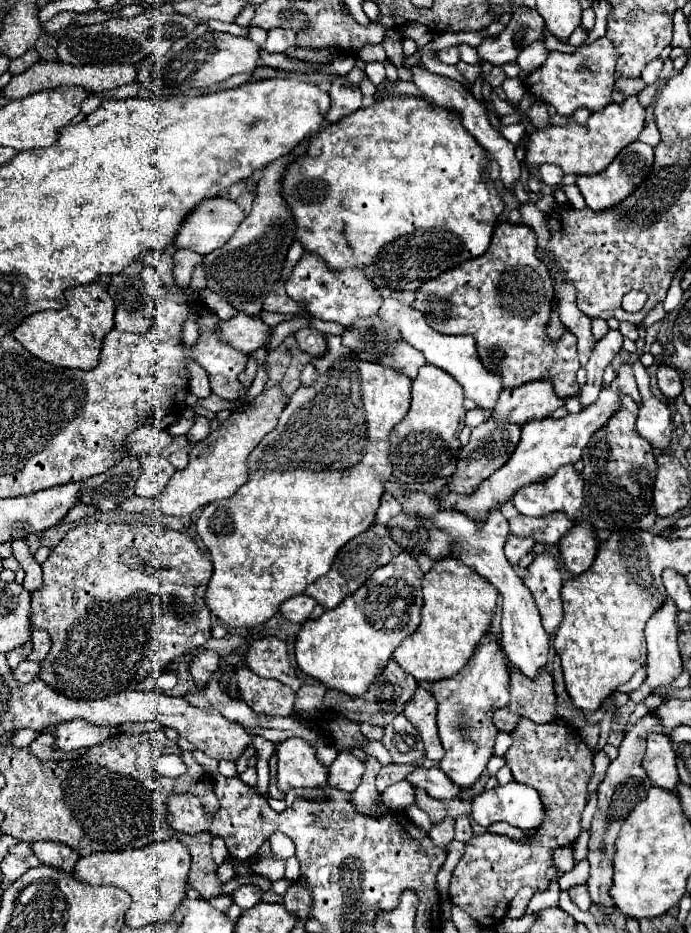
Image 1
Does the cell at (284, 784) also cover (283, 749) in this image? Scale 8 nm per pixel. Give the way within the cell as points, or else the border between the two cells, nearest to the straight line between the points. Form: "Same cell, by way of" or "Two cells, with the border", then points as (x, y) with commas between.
Same cell, by way of (283, 783), (297, 760)

